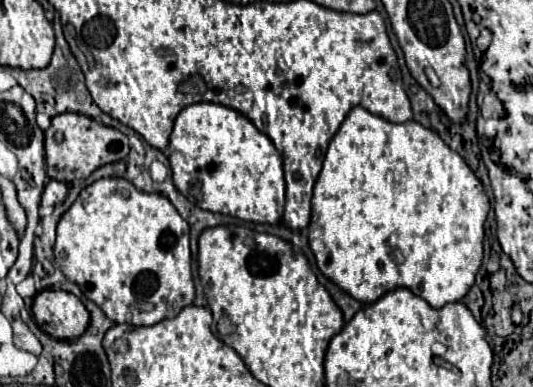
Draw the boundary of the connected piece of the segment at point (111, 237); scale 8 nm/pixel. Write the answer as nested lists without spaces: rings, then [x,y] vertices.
[[[103,178],[81,190],[79,198],[63,214],[57,226],[55,262],[67,280],[75,282],[81,292],[93,300],[115,324],[153,326],[161,320],[175,318],[195,300],[189,224],[179,216],[175,206],[165,196],[141,192],[123,178]]]

